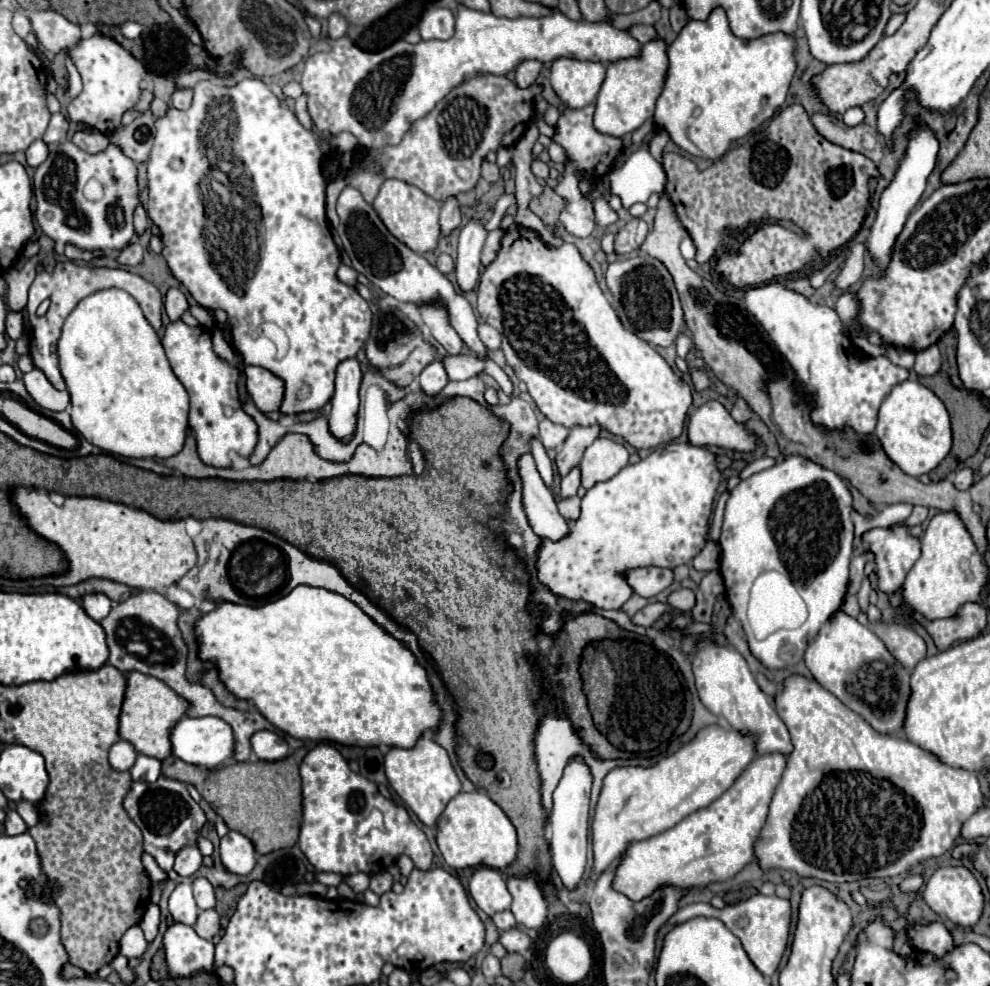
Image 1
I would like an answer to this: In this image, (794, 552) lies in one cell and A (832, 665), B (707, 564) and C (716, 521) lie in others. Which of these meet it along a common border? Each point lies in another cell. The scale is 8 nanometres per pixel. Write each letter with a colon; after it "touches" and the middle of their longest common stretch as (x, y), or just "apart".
A: touches (816, 635)
B: touches (720, 554)
C: touches (723, 517)

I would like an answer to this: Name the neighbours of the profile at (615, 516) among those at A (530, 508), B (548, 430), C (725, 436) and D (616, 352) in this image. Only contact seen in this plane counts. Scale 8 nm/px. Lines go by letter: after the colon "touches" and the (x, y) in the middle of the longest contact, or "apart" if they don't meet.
A: touches (557, 538)
B: apart
C: touches (702, 446)
D: touches (662, 444)

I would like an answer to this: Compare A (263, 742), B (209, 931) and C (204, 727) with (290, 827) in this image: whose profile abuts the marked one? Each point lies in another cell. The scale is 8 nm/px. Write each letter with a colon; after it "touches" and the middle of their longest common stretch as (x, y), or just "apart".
A: touches (272, 761)
B: apart
C: touches (199, 765)

